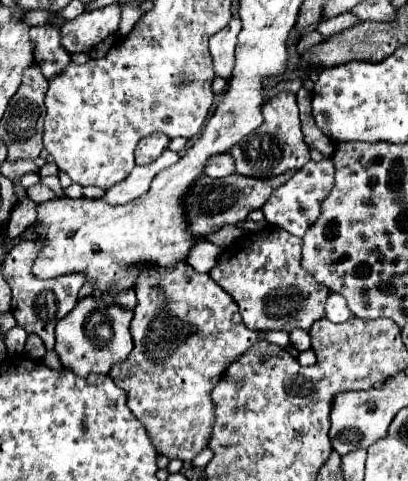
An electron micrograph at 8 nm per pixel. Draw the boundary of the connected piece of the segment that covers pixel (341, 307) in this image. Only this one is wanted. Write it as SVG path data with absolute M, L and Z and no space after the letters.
M330 294L326 300L324 314L330 322L346 322L350 318L350 310L346 306L346 300L338 294Z

